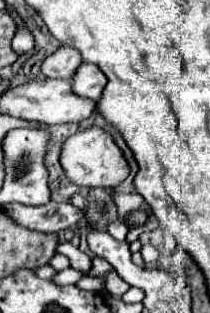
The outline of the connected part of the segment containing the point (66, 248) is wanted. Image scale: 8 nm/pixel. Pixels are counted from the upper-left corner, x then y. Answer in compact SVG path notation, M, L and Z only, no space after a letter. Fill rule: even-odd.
M63 242L63 244L57 246L57 250L59 250L61 254L65 254L65 256L71 260L71 266L73 266L75 270L79 270L79 272L87 272L87 270L91 268L91 260L89 260L89 256L83 254L79 248L75 248L73 244Z

